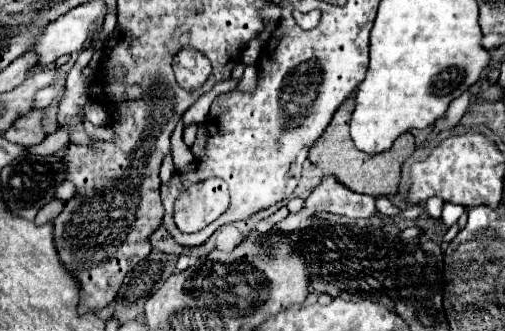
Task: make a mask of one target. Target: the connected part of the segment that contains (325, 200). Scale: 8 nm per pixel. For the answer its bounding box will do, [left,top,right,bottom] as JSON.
[273,177,379,233]

